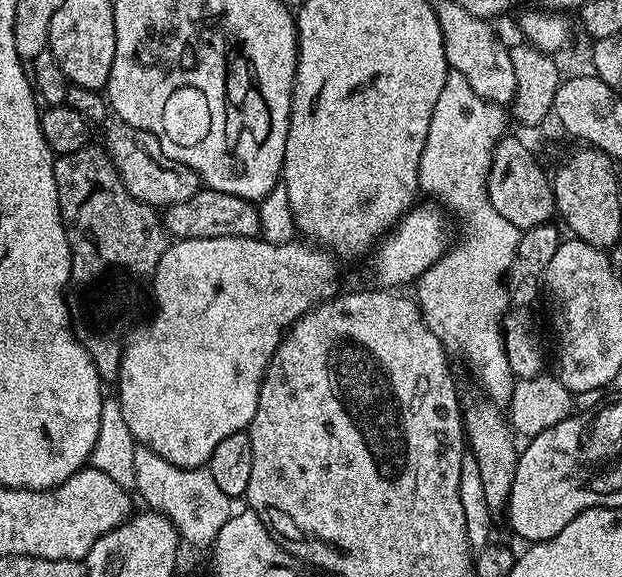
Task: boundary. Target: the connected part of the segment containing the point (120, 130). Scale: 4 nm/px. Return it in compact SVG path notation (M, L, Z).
M115 124L107 134L105 149L127 191L146 206L166 208L181 204L201 189L199 174L193 172L193 168L173 160L173 156L165 156L165 148L161 148L157 136L141 128Z

